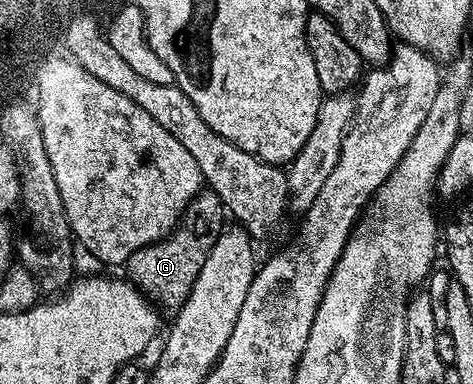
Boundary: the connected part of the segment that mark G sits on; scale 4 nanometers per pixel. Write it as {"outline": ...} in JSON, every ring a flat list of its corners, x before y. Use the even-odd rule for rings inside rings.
{"outline":[[210,189,200,190,190,205,183,210,183,218,175,224,174,231,165,239,142,247,127,258,126,278,134,283,152,303,160,308,168,307,174,313,189,297,191,286,197,281,197,273,209,257,209,249,225,230,225,208,223,202]]}

